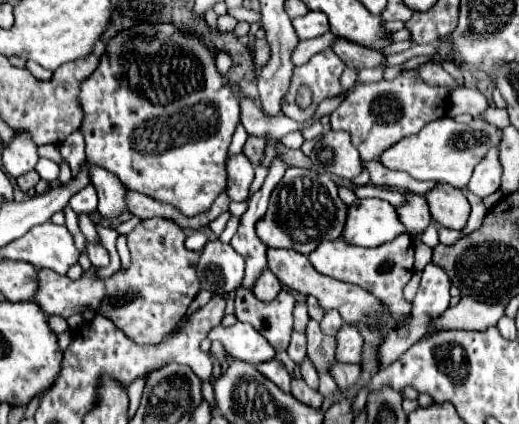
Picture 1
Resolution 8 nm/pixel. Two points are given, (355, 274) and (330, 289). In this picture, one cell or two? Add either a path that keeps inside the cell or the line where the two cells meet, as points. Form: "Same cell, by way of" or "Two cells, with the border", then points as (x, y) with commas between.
Two cells, with the border (308, 257), (308, 260), (310, 260), (320, 274), (362, 287), (382, 303), (382, 306), (393, 319), (402, 319)

